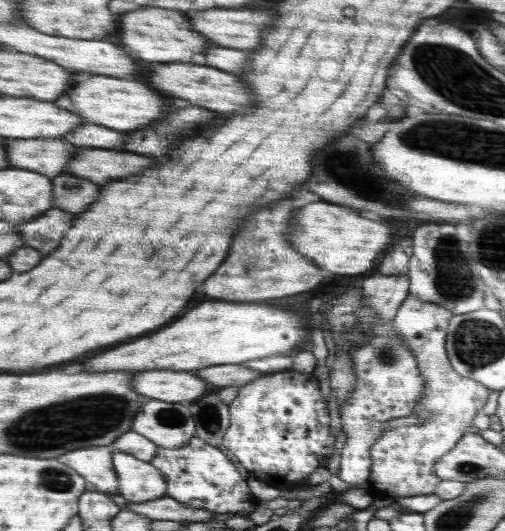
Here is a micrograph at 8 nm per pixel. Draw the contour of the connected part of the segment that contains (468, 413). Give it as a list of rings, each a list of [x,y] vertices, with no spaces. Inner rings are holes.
[[[409,295],[404,304],[400,307],[396,317],[392,319],[397,335],[405,339],[405,345],[413,351],[417,357],[421,375],[426,381],[426,389],[421,402],[417,402],[417,407],[413,410],[411,417],[423,417],[423,423],[419,426],[400,426],[392,428],[388,433],[381,434],[377,438],[376,445],[372,447],[372,473],[368,478],[367,491],[371,497],[383,499],[396,499],[413,497],[420,495],[433,494],[436,487],[440,485],[441,478],[436,474],[436,463],[443,458],[448,451],[451,451],[466,434],[465,429],[471,427],[471,422],[475,415],[482,411],[489,388],[479,382],[467,380],[452,367],[451,360],[447,354],[447,335],[448,326],[451,323],[453,313],[445,308],[438,307],[436,304],[425,302],[424,300],[414,299]]]

